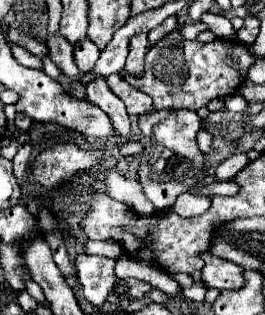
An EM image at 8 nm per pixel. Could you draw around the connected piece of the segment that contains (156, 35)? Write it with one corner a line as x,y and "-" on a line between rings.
169,17
169,19
165,19
159,27
155,27
153,31
149,31
149,43
151,45
155,45
157,41
161,41
161,39
165,39
173,29
177,27
177,17

